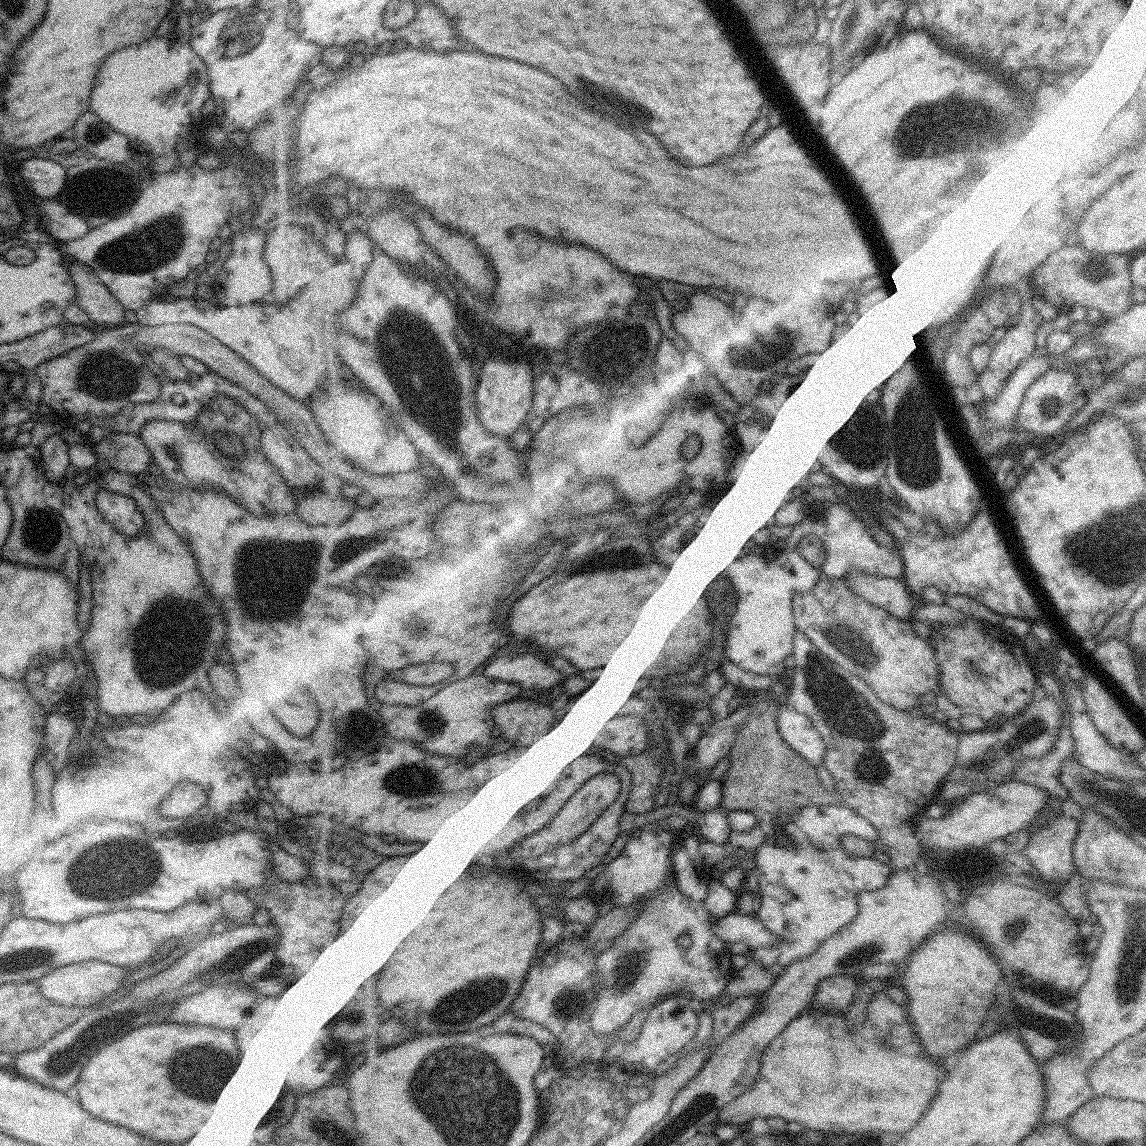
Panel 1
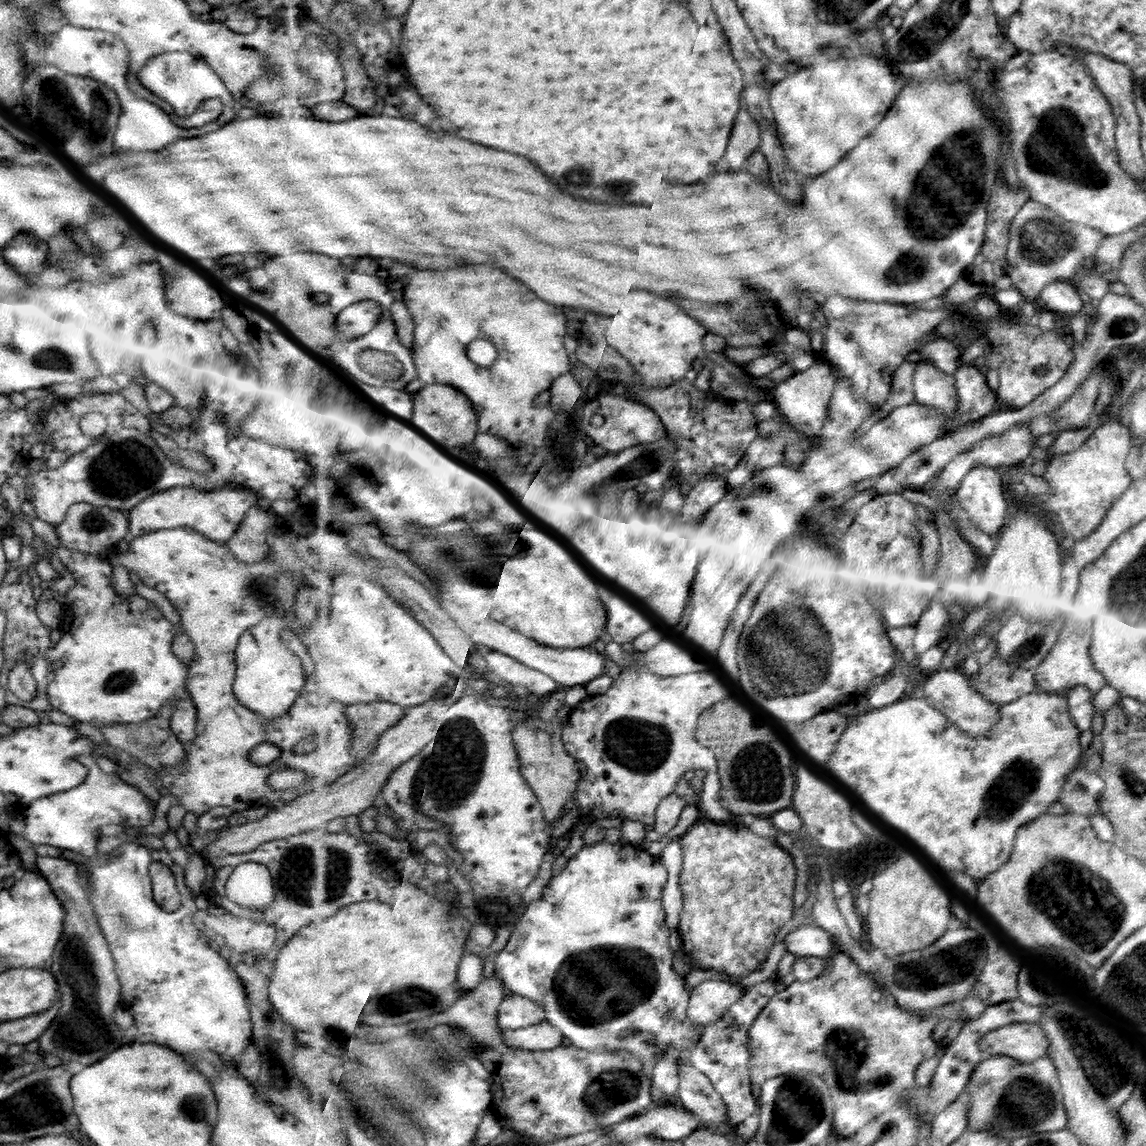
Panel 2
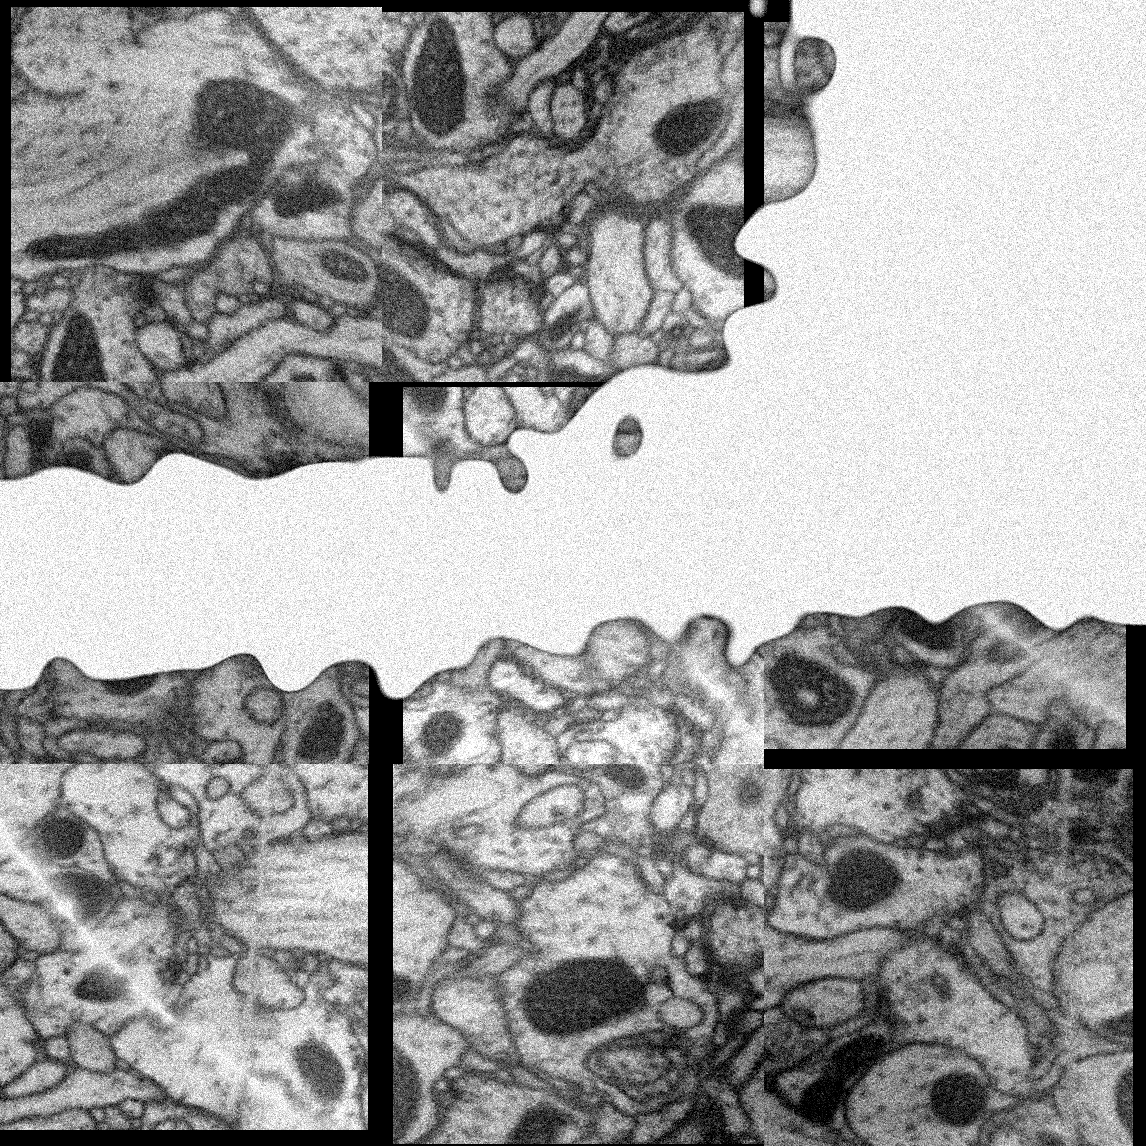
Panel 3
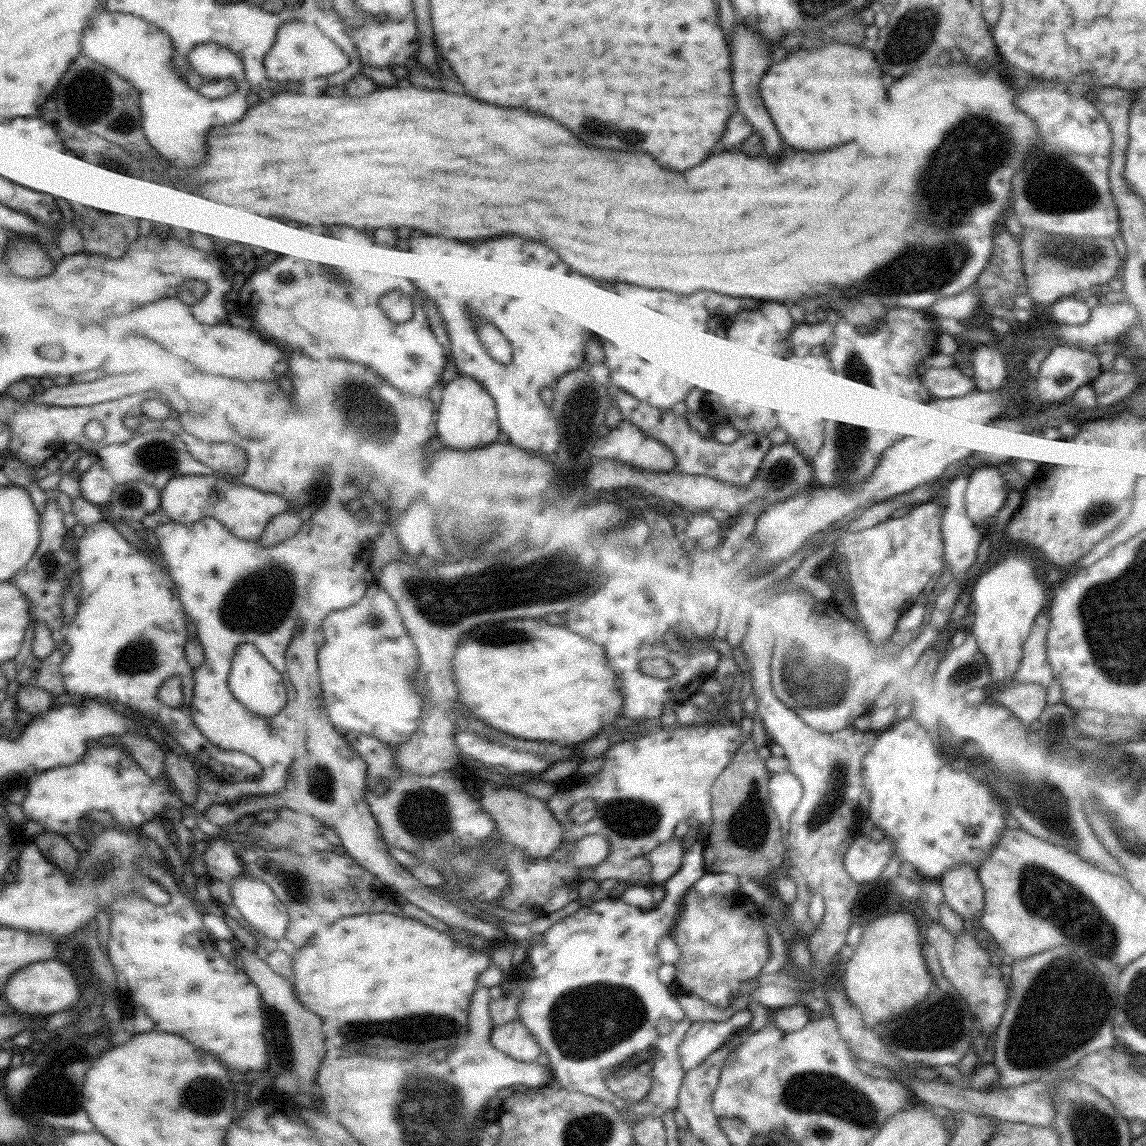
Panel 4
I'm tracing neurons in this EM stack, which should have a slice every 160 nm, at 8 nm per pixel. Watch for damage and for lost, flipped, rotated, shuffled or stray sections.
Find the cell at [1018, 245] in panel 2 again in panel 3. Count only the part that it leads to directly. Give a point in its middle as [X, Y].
[342, 273]

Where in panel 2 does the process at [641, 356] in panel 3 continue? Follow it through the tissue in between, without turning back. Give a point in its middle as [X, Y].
[953, 803]

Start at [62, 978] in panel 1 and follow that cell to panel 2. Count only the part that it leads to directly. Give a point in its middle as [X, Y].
[14, 994]

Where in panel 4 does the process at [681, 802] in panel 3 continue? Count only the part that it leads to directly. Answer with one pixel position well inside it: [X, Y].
[669, 857]

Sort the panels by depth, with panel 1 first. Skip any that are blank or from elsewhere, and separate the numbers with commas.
1, 3, 4, 2

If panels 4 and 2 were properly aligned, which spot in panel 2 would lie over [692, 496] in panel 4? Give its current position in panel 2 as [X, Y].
[682, 463]

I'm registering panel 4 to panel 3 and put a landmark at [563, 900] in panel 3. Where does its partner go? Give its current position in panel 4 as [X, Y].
[578, 937]

